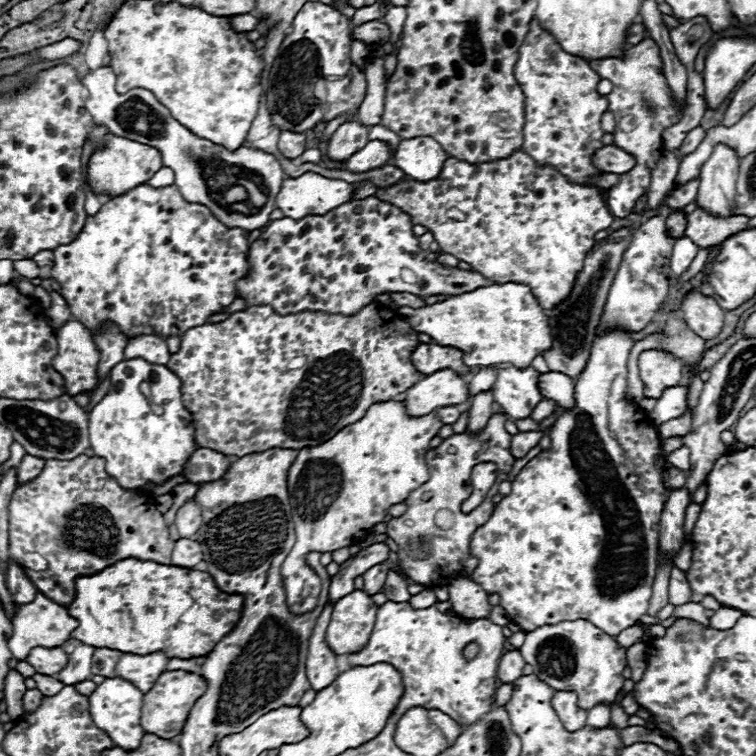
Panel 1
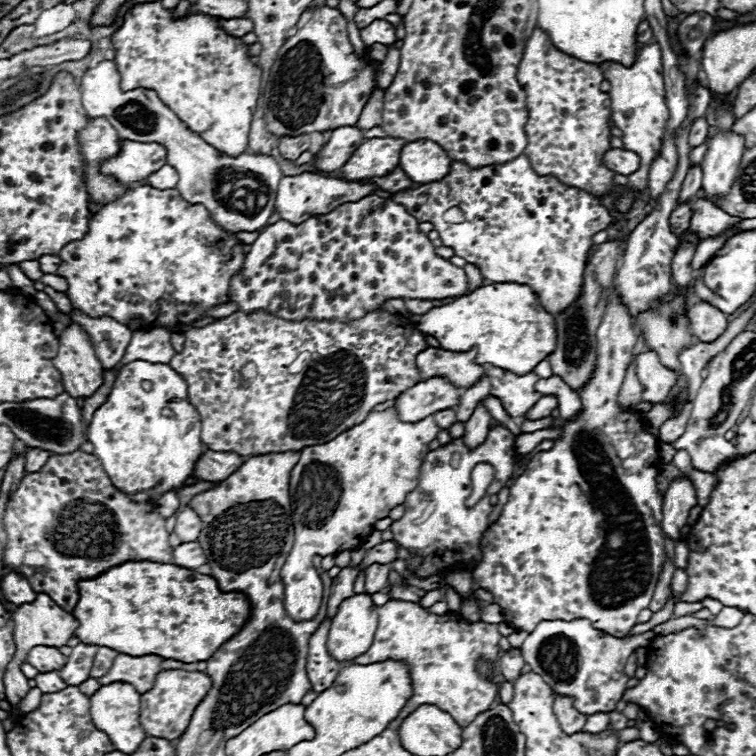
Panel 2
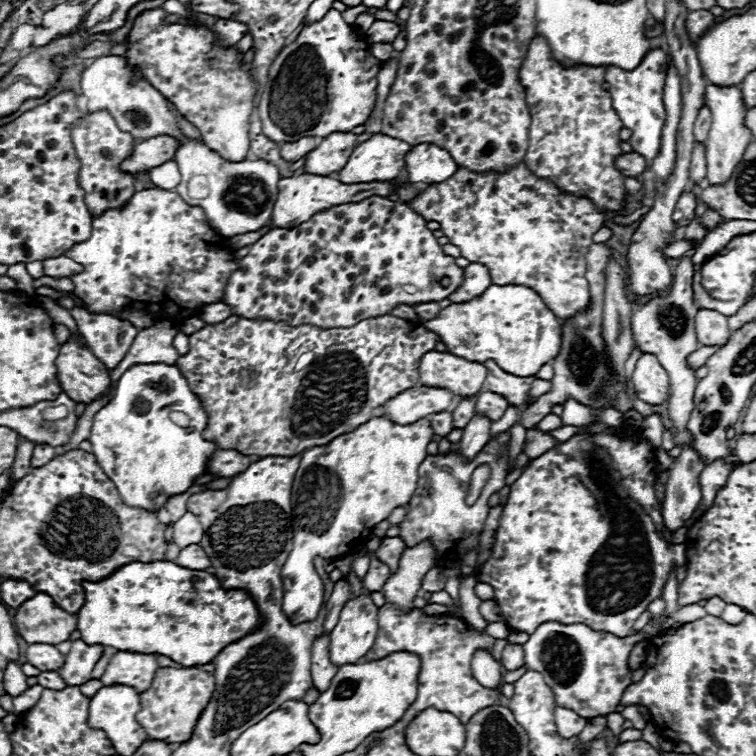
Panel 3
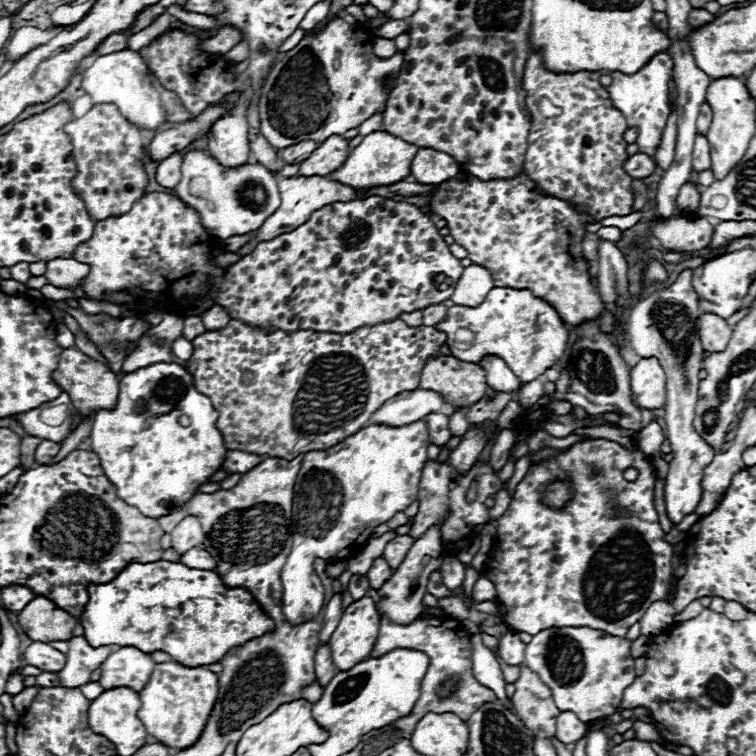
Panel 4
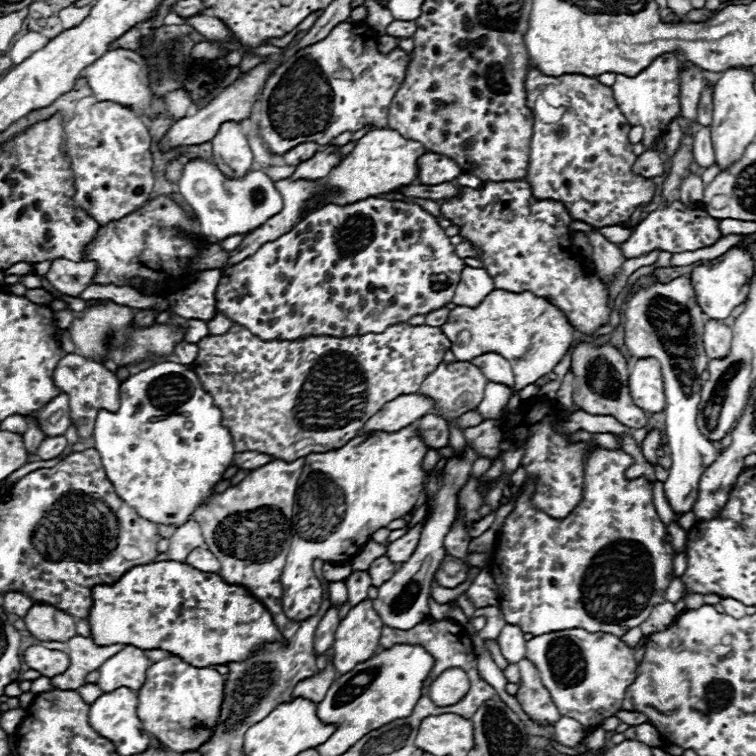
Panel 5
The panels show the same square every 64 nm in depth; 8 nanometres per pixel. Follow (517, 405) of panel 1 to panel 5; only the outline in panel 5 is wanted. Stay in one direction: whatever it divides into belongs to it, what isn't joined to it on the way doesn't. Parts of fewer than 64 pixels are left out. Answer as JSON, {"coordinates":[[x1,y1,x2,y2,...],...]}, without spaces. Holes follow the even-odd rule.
{"coordinates":[[494,352,482,354,482,356,474,358,472,364,482,370,482,374,484,374,486,380,500,382,500,384,506,384,510,388,514,386,514,374,510,370,510,364,500,354,494,354]]}

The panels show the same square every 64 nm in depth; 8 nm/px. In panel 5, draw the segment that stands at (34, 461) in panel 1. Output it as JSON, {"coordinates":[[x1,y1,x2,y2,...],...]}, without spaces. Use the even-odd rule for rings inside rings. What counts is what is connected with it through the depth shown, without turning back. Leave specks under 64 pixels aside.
{"coordinates":[[54,436,54,438,44,438,42,444,38,446,38,456,42,460,52,460,56,456,60,456,64,450,68,448,68,442,64,436]]}

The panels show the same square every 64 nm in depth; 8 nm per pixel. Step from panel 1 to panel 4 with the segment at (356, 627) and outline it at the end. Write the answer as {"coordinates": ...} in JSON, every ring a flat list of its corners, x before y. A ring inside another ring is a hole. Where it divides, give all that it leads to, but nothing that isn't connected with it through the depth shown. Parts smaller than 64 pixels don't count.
{"coordinates":[[364,596,358,602,350,604,332,634,330,650,334,666,344,672,356,666,360,660,366,660,378,640,380,614,372,598]]}

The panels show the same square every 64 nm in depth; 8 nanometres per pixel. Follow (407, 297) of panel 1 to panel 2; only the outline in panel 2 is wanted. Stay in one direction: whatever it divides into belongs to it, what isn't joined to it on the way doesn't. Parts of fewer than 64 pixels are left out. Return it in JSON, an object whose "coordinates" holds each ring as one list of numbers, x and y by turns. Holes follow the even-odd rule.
{"coordinates":[[404,300,406,308,412,312,412,314,426,314,428,310,434,308,434,302,432,300]]}

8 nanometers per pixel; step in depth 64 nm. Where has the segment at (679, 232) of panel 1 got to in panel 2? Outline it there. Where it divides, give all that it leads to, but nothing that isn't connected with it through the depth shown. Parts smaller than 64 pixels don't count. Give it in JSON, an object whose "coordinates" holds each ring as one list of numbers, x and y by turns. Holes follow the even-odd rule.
{"coordinates":[[682,202,674,208,672,216,670,216,670,224,674,232,684,232,690,226,690,218,692,218,692,208,688,202]]}

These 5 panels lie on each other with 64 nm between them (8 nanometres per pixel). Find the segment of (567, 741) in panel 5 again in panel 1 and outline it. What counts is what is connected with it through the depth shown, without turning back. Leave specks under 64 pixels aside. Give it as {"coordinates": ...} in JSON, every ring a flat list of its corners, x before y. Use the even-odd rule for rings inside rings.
{"coordinates":[[556,692,552,698,552,708,568,732,576,732,586,726,588,712,578,708,578,698,574,692]]}

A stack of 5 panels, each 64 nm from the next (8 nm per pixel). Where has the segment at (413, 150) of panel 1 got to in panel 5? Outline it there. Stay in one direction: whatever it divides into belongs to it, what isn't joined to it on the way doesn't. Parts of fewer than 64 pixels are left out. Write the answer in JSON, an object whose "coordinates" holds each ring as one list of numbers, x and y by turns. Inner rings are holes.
{"coordinates":[[426,152,418,160,418,166,420,166,418,180,420,180,420,184,426,184,426,186,450,182,462,174,462,168,452,158,440,156,434,152]]}

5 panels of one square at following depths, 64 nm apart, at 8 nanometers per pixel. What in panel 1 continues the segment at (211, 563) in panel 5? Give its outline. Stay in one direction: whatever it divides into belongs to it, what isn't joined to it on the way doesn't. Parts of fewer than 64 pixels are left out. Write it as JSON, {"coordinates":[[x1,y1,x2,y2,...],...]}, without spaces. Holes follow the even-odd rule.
{"coordinates":[[178,540,174,550,172,550,172,564,180,566,180,568,194,568,196,564,200,564,204,560,200,544,196,540]]}

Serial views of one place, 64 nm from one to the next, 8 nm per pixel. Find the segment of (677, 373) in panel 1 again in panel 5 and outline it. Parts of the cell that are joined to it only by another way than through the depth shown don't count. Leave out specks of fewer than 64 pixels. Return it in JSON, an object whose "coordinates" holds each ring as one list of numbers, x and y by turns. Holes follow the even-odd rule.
{"coordinates":[[638,360,630,370,628,388,634,404,644,412,656,414,664,410,664,384,656,360]]}

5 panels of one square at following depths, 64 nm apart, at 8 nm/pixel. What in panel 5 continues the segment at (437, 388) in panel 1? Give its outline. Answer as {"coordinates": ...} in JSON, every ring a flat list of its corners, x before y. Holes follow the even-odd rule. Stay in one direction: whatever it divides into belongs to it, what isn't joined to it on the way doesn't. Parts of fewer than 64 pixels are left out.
{"coordinates":[[420,394,398,396,396,400,390,400,388,404,384,404,384,408,364,424,360,434,374,432,374,430,378,432,402,430,414,424,416,420,420,420,420,416,426,416,430,408,432,408,432,400,428,400,426,396,420,396]]}

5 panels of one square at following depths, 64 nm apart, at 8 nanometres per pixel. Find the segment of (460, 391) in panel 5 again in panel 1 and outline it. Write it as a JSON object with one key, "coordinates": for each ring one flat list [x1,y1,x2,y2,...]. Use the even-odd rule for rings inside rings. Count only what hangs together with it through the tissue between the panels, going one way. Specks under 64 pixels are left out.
{"coordinates":[[420,344,414,352,412,352,412,364,416,366,416,370,424,376,430,376,438,370,454,370,458,376,468,376,474,370,470,366,466,366,462,362,462,352,456,348,448,348,448,346,438,346,438,344]]}

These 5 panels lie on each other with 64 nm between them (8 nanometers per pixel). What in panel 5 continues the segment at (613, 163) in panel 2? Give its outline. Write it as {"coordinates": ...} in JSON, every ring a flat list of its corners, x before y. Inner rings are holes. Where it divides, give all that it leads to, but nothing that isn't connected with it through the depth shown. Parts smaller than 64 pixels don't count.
{"coordinates":[[646,150,644,154,638,156,634,172,640,172,642,176,654,178,654,176,662,176,666,172,666,166,664,166,664,160,660,158,660,154,656,150]]}

